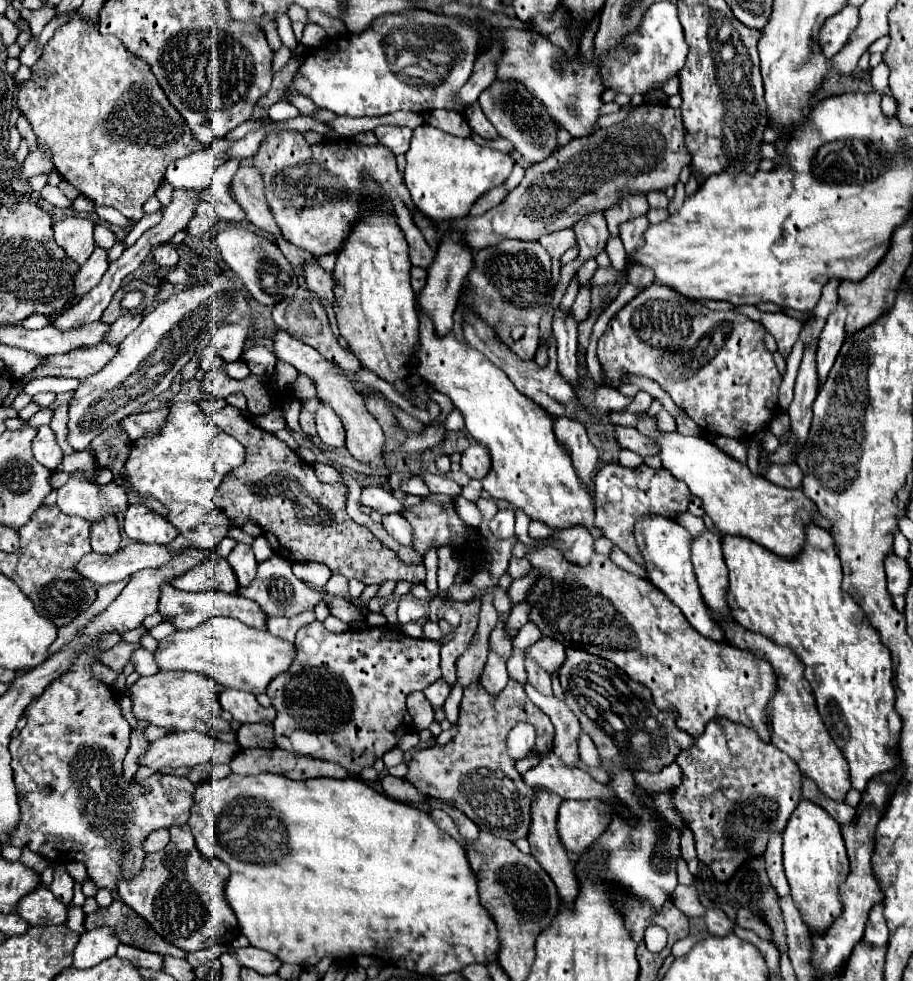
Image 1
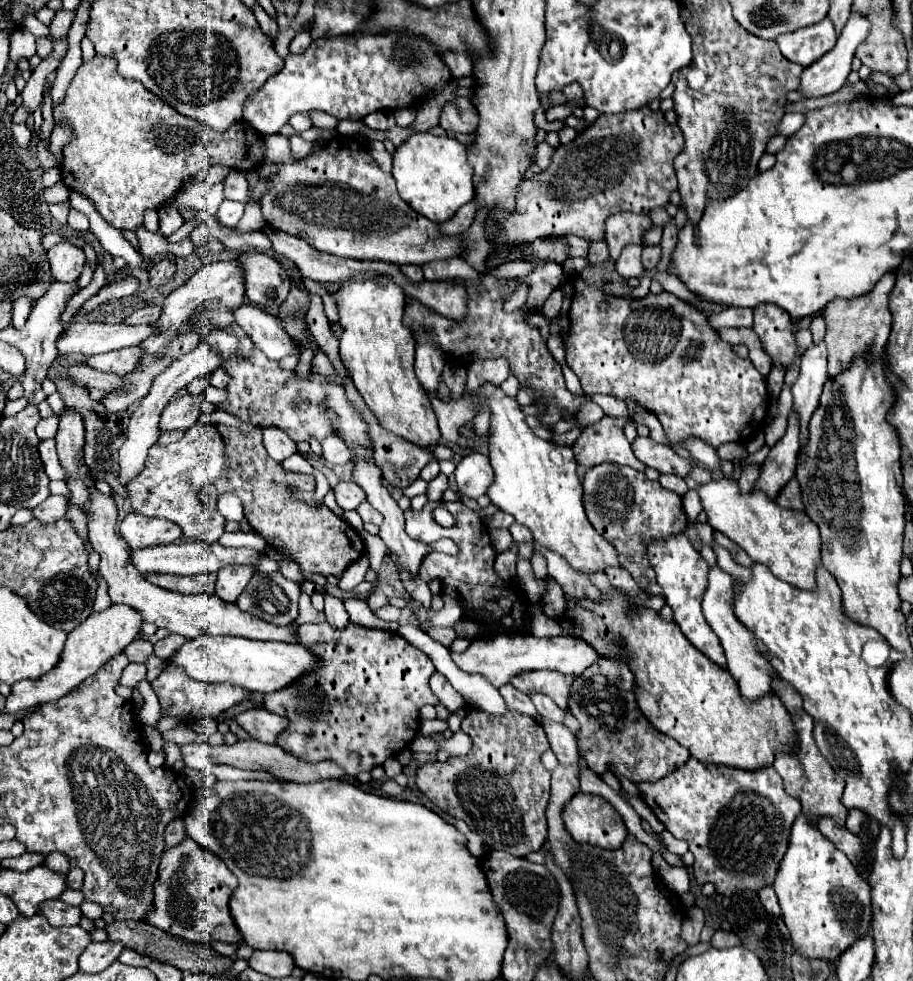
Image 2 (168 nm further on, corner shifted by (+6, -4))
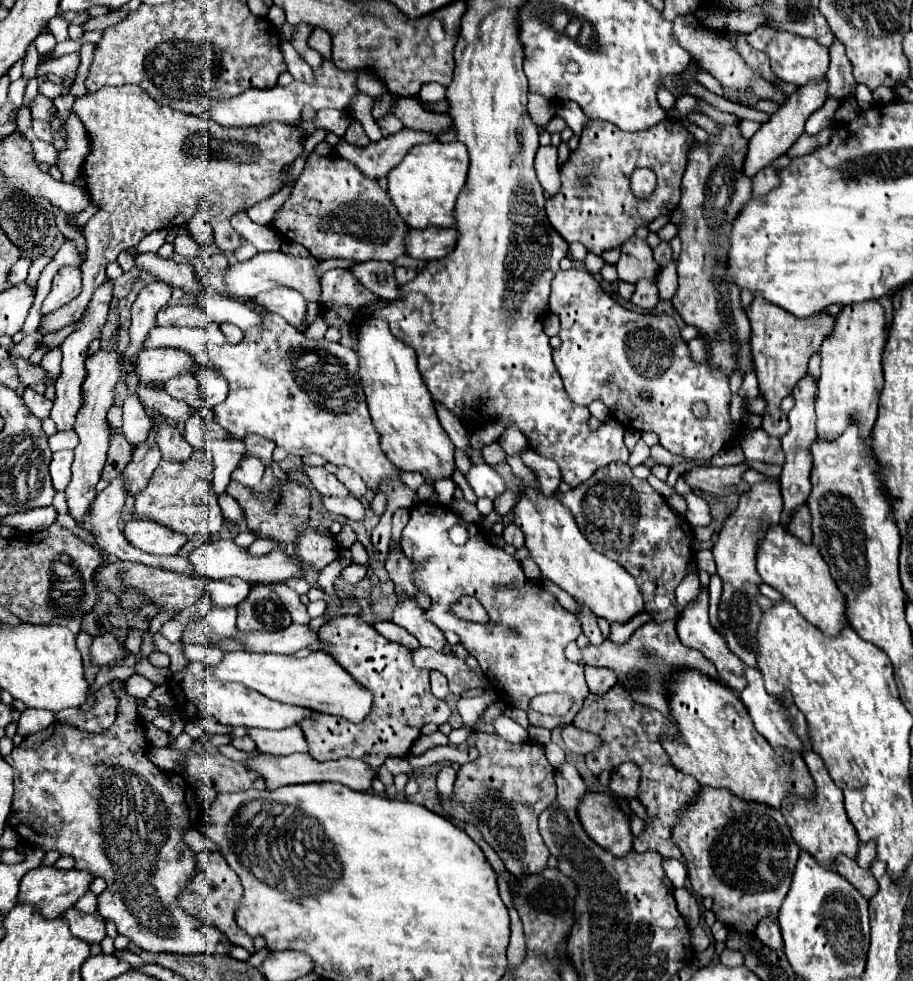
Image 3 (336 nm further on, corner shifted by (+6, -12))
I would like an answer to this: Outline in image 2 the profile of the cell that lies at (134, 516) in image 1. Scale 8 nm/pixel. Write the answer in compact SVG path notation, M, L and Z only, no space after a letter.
M135 512L125 516L125 520L119 526L119 532L131 548L173 544L183 536L177 524L169 520L159 520L159 518L145 518Z

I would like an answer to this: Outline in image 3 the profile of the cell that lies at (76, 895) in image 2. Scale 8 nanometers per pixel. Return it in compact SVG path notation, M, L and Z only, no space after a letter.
M85 892L77 902L75 902L75 910L81 910L85 914L95 914L97 908L97 896L93 892Z

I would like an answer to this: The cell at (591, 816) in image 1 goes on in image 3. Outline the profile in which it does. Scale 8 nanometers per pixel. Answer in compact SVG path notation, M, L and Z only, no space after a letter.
M587 792L579 804L579 820L589 838L605 848L605 852L621 858L631 850L629 818L609 794Z

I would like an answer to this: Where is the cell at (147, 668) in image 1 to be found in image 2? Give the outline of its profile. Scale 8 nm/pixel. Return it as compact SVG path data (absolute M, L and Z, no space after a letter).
M147 680L139 682L137 688L141 690L141 694L143 694L143 698L145 698L145 704L143 704L141 712L139 712L139 720L141 720L145 726L157 726L157 722L159 722L159 718L161 718L161 708L159 708L159 698L157 698L157 694L153 692L153 688L151 688L151 684L149 684Z

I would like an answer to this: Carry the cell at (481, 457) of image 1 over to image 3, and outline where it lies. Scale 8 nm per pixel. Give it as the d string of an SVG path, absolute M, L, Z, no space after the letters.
M473 464L465 478L479 498L487 496L487 498L495 500L497 496L501 496L505 492L505 482L489 464Z

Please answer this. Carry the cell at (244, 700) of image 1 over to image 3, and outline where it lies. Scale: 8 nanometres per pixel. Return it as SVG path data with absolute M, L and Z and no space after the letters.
M289 726L281 730L261 730L249 728L249 736L255 740L257 750L275 756L287 756L293 752L307 752L307 742L299 726Z

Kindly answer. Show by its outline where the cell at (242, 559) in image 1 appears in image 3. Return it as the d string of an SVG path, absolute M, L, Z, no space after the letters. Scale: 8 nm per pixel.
M229 578L229 580L217 580L217 582L207 582L207 590L211 592L213 604L217 608L233 608L239 602L243 602L249 594L251 584L239 578Z

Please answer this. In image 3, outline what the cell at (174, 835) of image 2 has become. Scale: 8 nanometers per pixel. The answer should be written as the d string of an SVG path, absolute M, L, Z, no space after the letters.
M191 828L191 830L185 832L185 844L187 844L189 850L193 850L195 854L207 850L207 840L205 840L205 836L203 836L199 830L195 830L195 828Z

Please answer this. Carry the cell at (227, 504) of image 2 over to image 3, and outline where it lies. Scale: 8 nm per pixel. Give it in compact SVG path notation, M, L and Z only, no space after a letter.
M261 314L261 318L263 318L261 332L247 330L243 342L237 346L229 343L220 346L209 344L209 338L203 328L179 328L179 326L161 328L161 326L157 326L149 332L149 338L145 338L145 348L185 350L201 366L205 366L211 360L217 374L221 374L229 382L227 400L213 408L215 422L221 424L234 438L233 443L213 441L209 444L209 450L213 454L213 464L215 464L215 480L213 480L215 496L221 496L225 492L225 488L231 480L231 472L239 466L240 460L245 455L246 450L242 442L245 434L265 436L295 456L319 454L335 466L345 464L351 470L355 470L369 488L377 488L377 484L383 476L393 476L395 466L385 458L385 454L379 446L379 434L375 432L369 412L367 412L367 402L365 402L363 388L361 388L359 374L357 374L357 352L351 348L345 348L337 342L307 340L303 336L303 332L297 332L297 328L289 326L289 322L285 322L277 314Z

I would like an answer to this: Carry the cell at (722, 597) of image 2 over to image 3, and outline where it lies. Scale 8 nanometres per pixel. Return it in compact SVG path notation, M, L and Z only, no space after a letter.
M745 664L745 678L747 678L747 686L745 690L739 694L741 702L745 704L755 728L759 734L763 734L767 738L767 742L779 750L805 750L807 746L811 748L811 742L807 738L807 722L805 722L805 716L793 706L791 698L785 696L785 698L777 698L773 694L769 694L763 686L763 678L761 678L761 672L757 668L751 668Z

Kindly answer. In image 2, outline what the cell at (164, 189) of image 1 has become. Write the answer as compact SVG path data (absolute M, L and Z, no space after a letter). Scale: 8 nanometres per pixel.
M174 207L160 208L158 214L160 219L159 233L164 237L173 234L183 225L182 216Z

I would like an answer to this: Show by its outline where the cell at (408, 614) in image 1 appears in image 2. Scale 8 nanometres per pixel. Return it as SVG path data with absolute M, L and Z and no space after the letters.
M388 604L383 606L383 608L379 608L379 610L375 610L375 614L385 621L397 621L401 614L401 610Z

